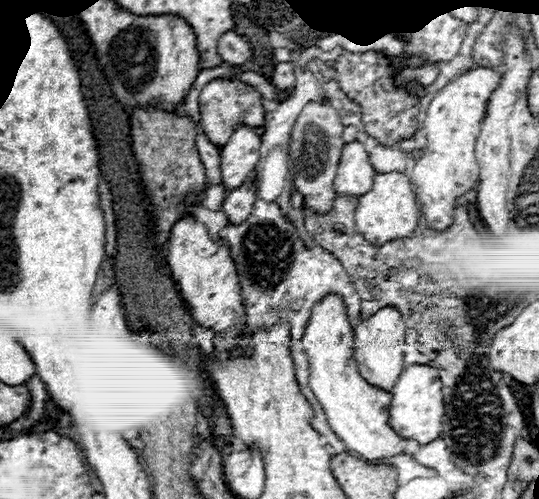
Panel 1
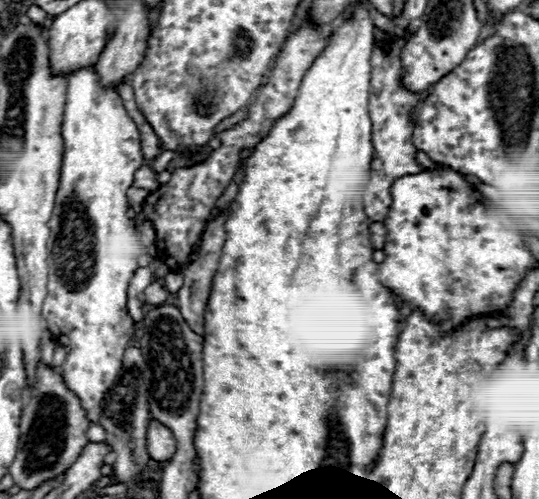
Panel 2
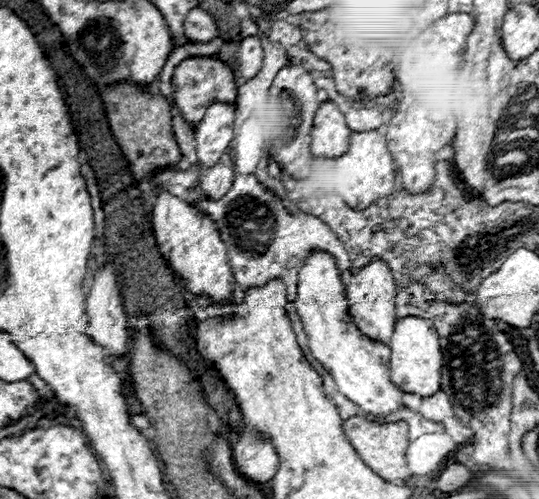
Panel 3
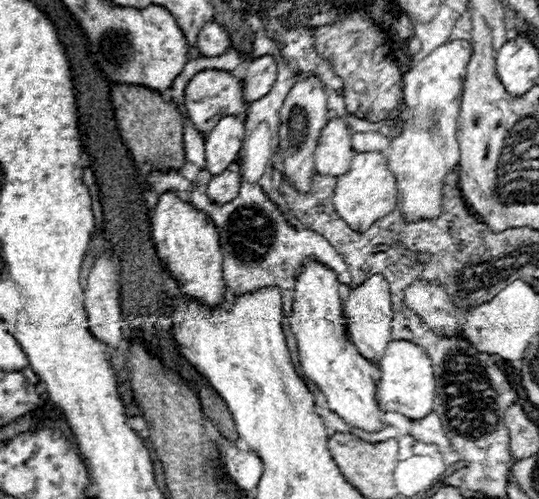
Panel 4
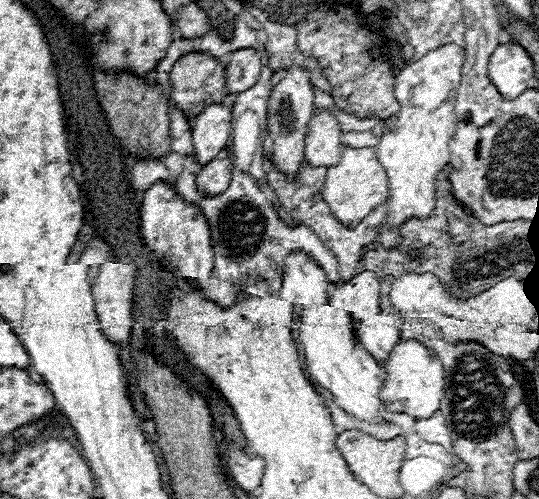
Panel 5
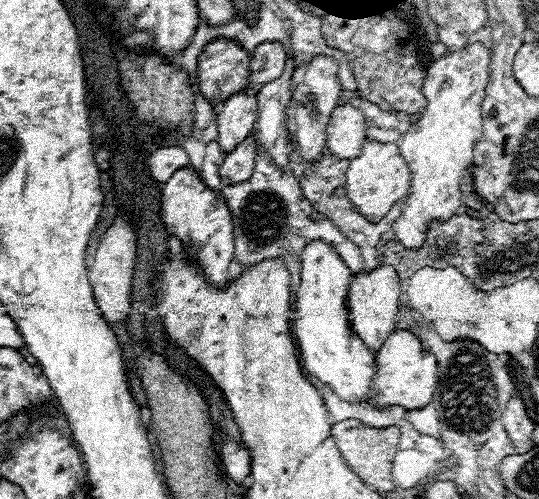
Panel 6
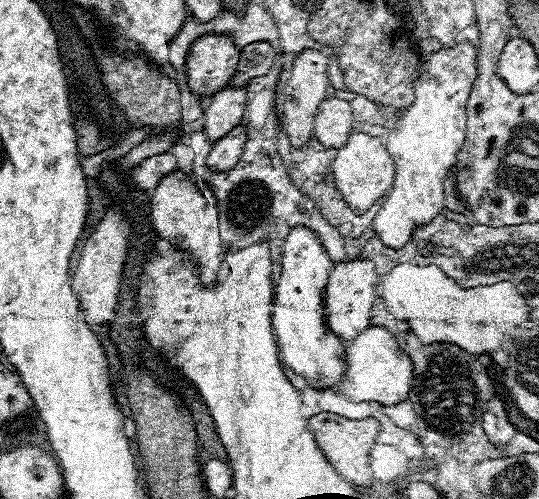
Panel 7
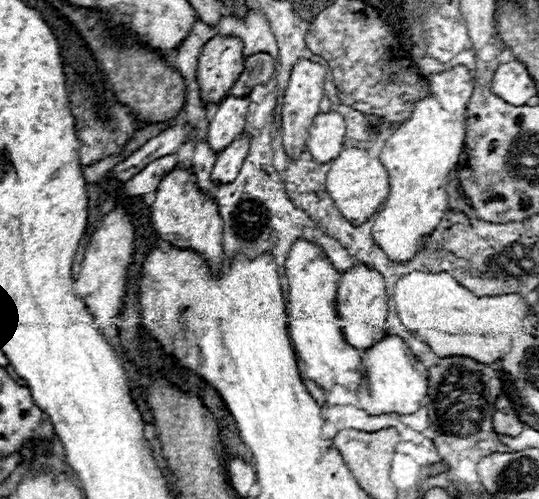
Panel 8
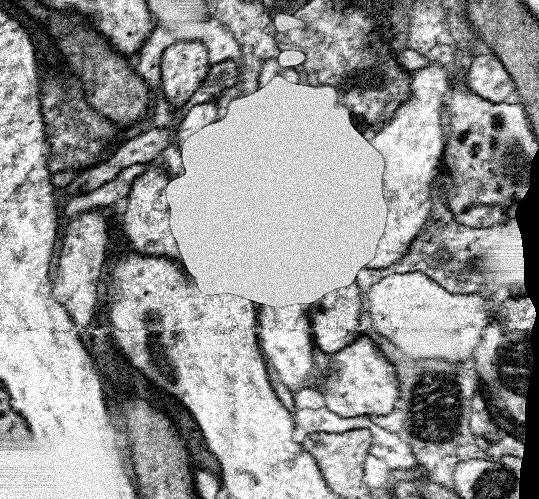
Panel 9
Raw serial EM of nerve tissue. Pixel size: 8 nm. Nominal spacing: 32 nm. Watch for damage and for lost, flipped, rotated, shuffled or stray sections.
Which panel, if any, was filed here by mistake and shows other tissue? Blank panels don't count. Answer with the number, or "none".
2

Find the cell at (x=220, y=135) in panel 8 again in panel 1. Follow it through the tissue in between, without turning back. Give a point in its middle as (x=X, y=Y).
(x=240, y=158)

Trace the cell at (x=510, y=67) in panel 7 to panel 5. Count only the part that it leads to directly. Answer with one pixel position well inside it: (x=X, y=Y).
(x=510, y=69)

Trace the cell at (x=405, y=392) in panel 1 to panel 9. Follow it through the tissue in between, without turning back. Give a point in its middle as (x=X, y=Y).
(x=362, y=382)

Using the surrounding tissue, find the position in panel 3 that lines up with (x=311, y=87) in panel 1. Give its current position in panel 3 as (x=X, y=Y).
(x=280, y=54)

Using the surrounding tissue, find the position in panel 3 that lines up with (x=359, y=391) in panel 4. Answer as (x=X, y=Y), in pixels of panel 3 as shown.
(x=368, y=371)

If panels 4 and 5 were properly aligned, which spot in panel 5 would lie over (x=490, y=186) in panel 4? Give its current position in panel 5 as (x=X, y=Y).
(x=479, y=182)

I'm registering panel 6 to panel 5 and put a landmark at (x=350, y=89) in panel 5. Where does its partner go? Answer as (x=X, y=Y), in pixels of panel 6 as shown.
(x=375, y=83)

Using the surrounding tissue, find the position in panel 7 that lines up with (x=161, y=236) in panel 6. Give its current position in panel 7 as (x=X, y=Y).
(x=150, y=242)

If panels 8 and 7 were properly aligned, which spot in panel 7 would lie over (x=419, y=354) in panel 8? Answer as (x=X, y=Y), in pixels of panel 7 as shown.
(x=402, y=343)

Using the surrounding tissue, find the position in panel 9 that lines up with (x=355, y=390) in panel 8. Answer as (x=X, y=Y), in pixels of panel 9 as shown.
(x=326, y=394)

